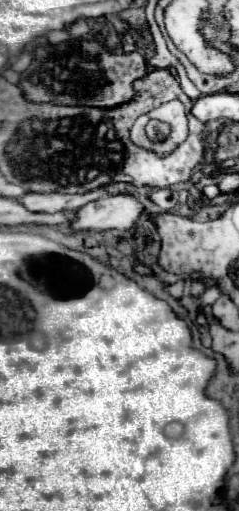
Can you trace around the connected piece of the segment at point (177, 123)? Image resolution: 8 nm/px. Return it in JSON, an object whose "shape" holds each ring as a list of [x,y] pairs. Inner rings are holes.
{"shape":[[[171,100],[171,102],[163,104],[157,110],[161,110],[163,114],[159,114],[153,120],[161,120],[161,122],[171,126],[171,134],[165,138],[161,150],[165,150],[165,152],[175,150],[187,138],[187,124],[189,124],[187,122],[187,110],[185,110],[185,106],[179,100]]]}

